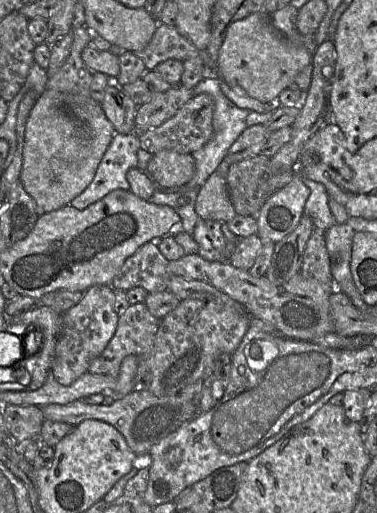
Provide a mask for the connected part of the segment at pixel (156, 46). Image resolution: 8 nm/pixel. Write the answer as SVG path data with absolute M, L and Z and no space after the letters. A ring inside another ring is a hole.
M158 23L156 31L148 45L139 51L134 51L145 64L147 70L167 60L177 59L182 62L201 57L205 66L215 66L215 62L207 50L199 50L186 37L181 35L175 26Z

